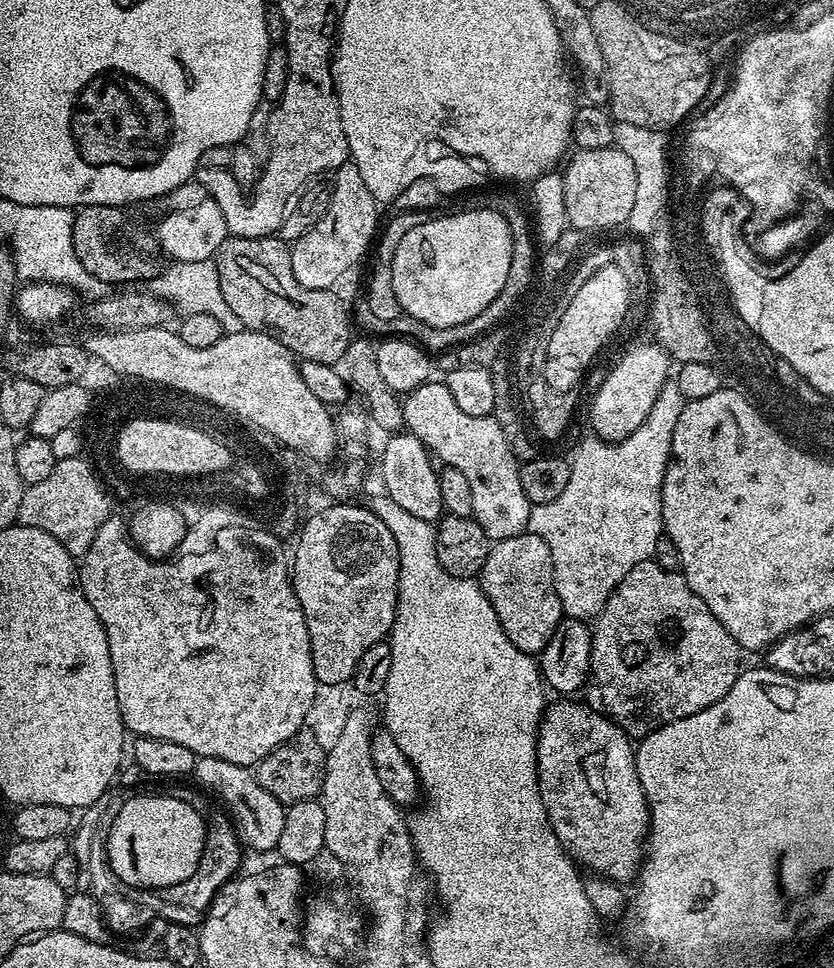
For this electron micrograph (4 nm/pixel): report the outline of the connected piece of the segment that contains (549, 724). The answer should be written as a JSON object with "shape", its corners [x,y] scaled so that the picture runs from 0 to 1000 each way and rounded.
{"shape":[[[667,721],[663,727],[661,724],[653,730],[647,741],[647,750],[643,753],[643,803],[645,804],[645,816],[657,842],[657,848],[662,854],[662,861],[676,875],[677,881],[685,884],[692,894],[699,895],[711,902],[718,902],[733,910],[757,910],[761,906],[770,887],[770,849],[777,846],[777,830],[772,823],[770,808],[765,808],[760,769],[753,757],[748,753],[742,752],[723,735],[716,733],[713,736],[712,732],[704,731],[700,727],[694,727],[691,721]]]}

